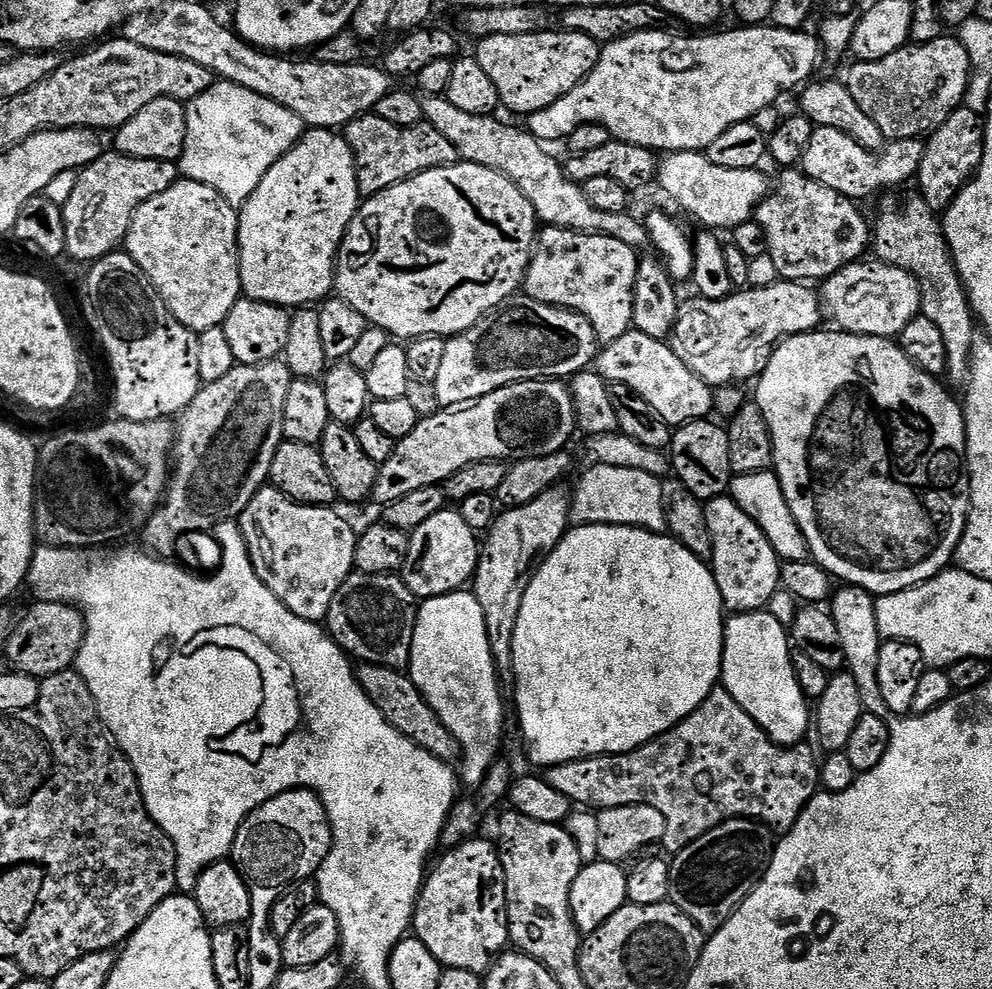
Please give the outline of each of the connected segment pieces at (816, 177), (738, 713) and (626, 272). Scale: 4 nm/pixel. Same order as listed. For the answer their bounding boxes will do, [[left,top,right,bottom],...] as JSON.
[[802,127,924,202],[543,686,822,854],[522,227,639,345]]

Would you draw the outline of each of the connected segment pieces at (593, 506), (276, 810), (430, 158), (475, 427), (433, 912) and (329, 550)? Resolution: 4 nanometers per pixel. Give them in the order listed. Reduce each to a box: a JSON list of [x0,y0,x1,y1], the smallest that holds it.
[[572,463,668,532],[230,788,332,890],[342,114,460,198],[371,380,577,506],[411,838,509,973],[238,486,357,622]]

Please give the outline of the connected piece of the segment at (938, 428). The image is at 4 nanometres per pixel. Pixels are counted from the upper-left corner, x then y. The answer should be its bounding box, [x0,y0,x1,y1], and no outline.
[754,330,972,598]

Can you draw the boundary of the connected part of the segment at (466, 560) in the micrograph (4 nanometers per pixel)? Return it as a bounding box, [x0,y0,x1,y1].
[402,510,481,601]

